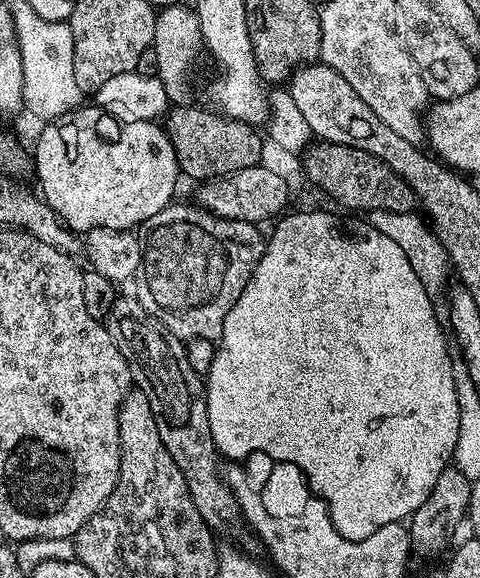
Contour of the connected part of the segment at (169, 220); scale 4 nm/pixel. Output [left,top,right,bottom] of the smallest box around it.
[133,202,265,342]

